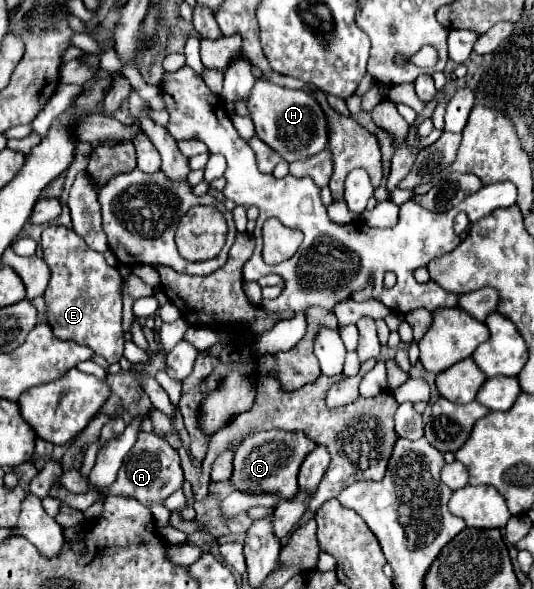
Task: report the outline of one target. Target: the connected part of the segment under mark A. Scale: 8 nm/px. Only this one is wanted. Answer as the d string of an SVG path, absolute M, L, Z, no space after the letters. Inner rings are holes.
M140 432L134 448L130 450L130 454L124 458L124 464L120 466L118 470L118 476L116 480L106 486L106 488L98 488L94 486L84 474L80 468L72 468L72 470L66 470L62 472L60 476L60 484L70 490L70 492L90 492L90 490L98 490L102 492L104 496L126 496L126 498L136 498L140 504L144 506L152 506L154 502L156 504L164 504L164 500L182 486L182 480L184 480L184 474L182 474L182 468L180 468L180 458L178 458L178 452L170 448L170 444L154 434L146 434L146 432ZM70 472L72 472L72 488L70 488Z

